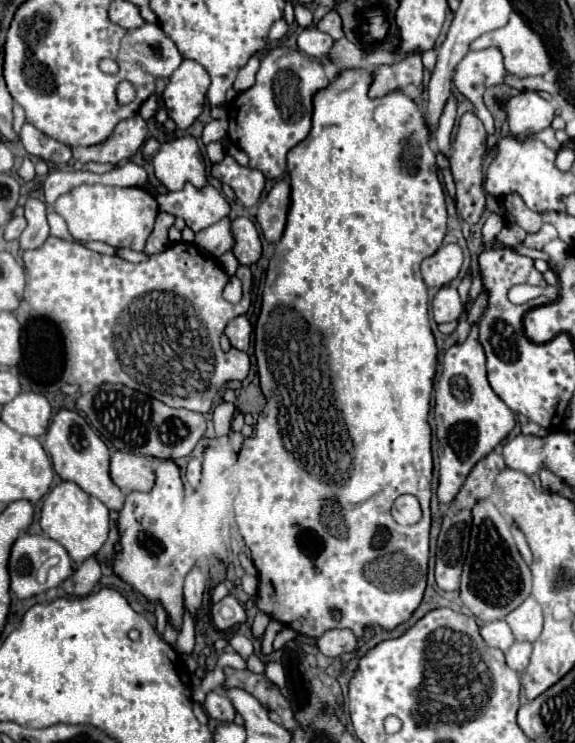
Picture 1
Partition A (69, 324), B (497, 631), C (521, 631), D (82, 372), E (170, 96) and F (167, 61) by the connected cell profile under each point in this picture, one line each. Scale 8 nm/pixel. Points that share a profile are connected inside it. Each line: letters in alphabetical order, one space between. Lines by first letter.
A D
B
C
E
F

